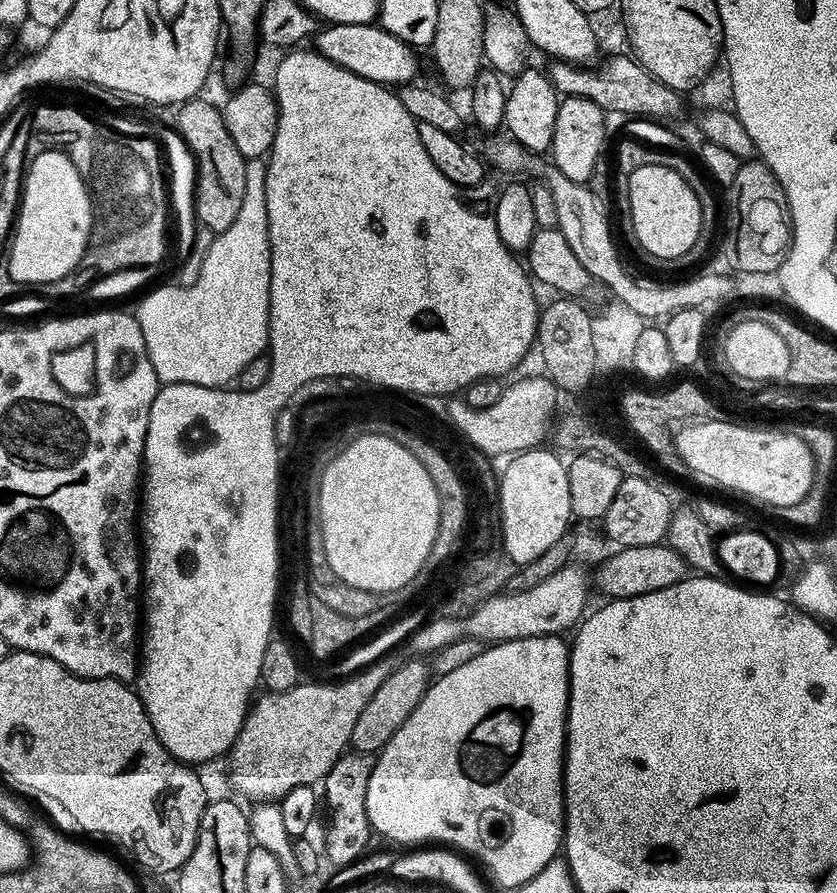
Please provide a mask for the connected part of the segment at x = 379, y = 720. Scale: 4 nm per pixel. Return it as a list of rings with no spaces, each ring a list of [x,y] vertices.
[[[412,659],[416,660],[406,661],[401,668],[400,665],[393,667],[390,678],[386,678],[386,682],[382,682],[382,686],[378,686],[378,690],[374,690],[374,698],[370,698],[370,702],[366,702],[362,714],[358,714],[358,722],[354,722],[350,741],[351,747],[357,753],[379,753],[381,748],[388,745],[388,740],[394,738],[394,734],[403,726],[406,718],[410,718],[410,714],[423,698],[430,683],[429,665],[423,659]]]

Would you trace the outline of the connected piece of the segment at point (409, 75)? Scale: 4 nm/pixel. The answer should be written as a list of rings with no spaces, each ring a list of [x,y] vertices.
[[[354,23],[327,25],[316,34],[314,43],[320,55],[344,69],[350,69],[358,77],[385,86],[411,83],[416,78],[418,62],[415,51],[379,25]]]

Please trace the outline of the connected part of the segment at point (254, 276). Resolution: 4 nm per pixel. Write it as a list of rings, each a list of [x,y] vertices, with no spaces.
[[[263,159],[250,160],[246,163],[246,194],[242,194],[242,206],[238,210],[234,222],[226,226],[226,230],[215,233],[213,244],[206,250],[204,261],[201,264],[201,273],[198,280],[193,285],[181,287],[176,282],[164,284],[161,288],[156,288],[153,292],[145,291],[139,297],[134,315],[138,326],[142,330],[142,338],[146,338],[146,350],[154,370],[158,374],[161,385],[165,384],[193,384],[194,386],[206,386],[207,388],[223,388],[231,385],[239,377],[250,362],[261,359],[268,348],[268,307],[270,306],[270,278],[272,277],[272,255],[270,254],[270,218],[266,210],[266,174],[268,165]]]

